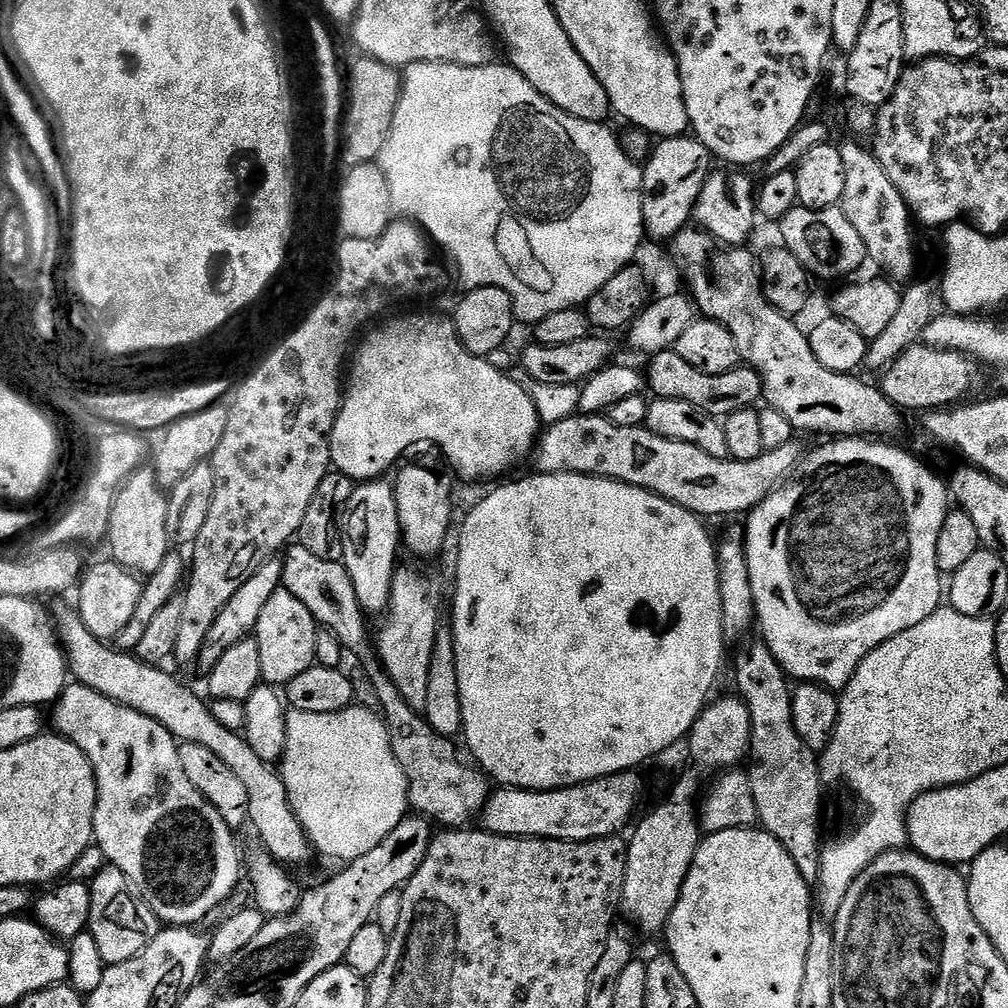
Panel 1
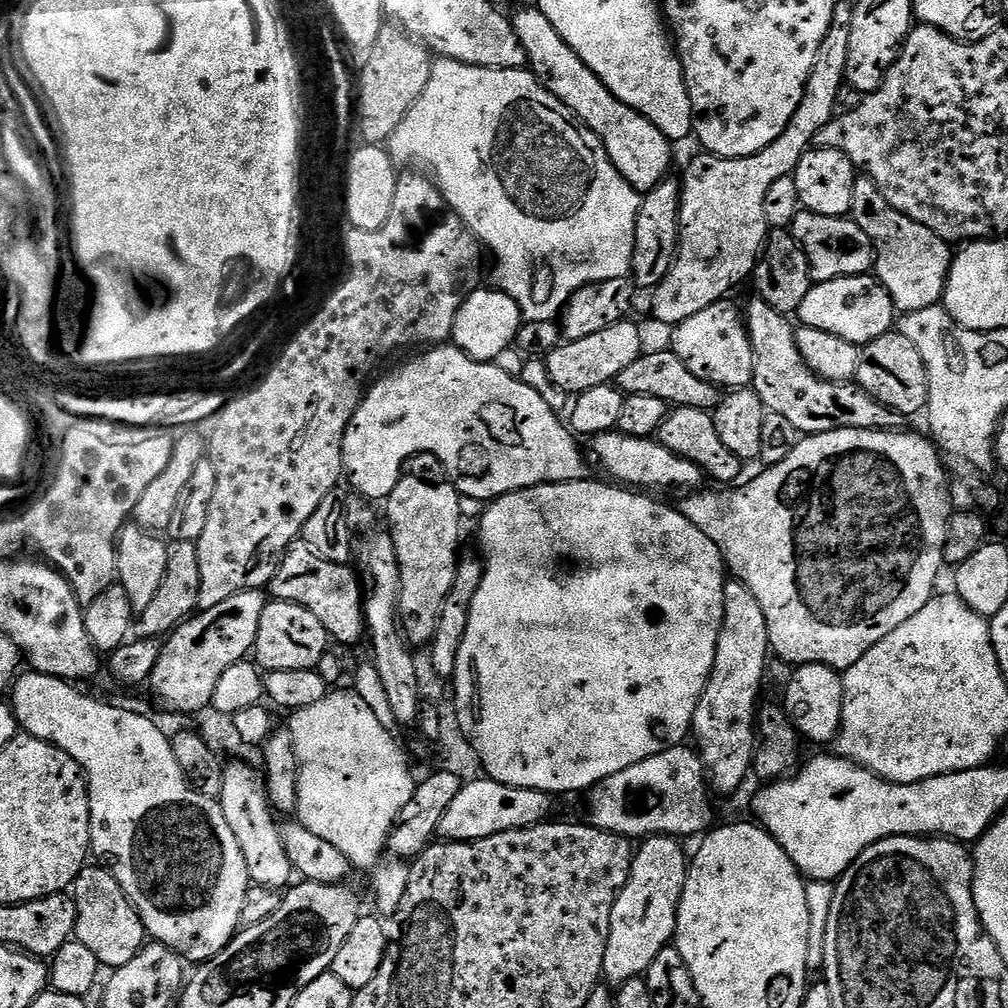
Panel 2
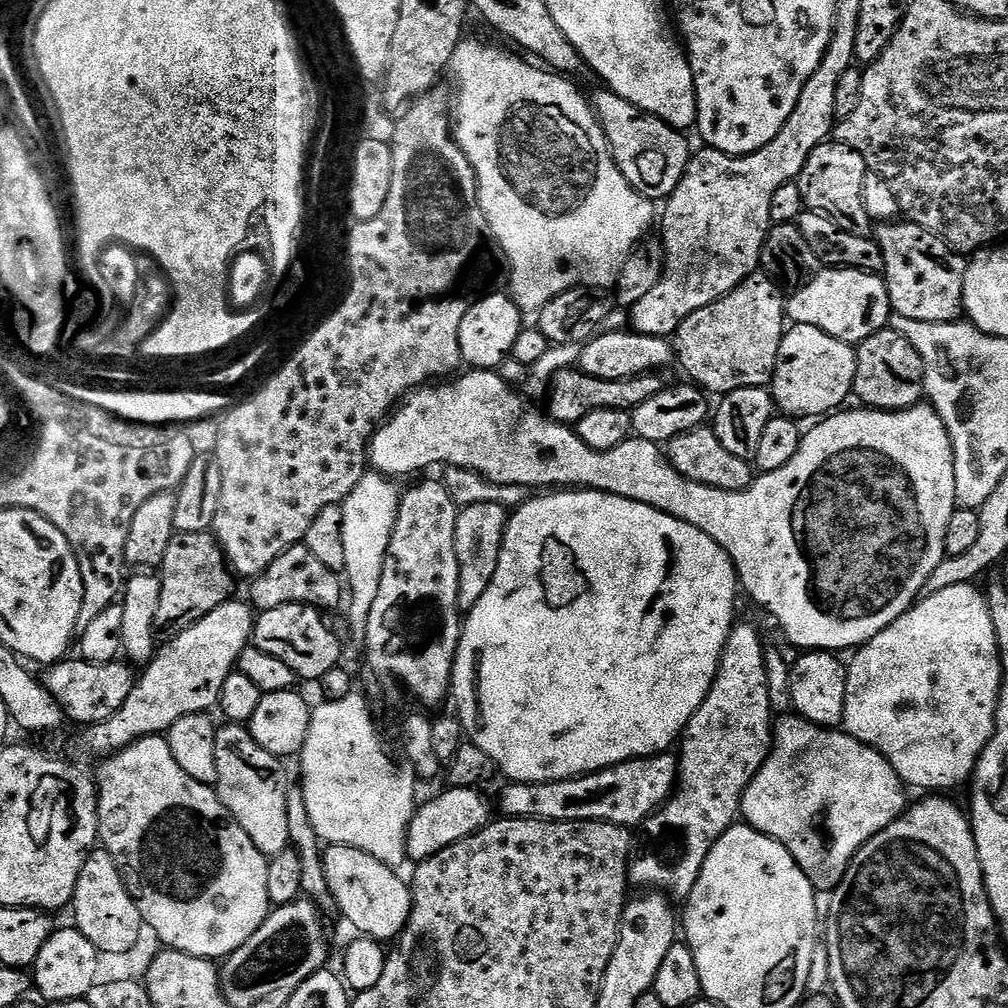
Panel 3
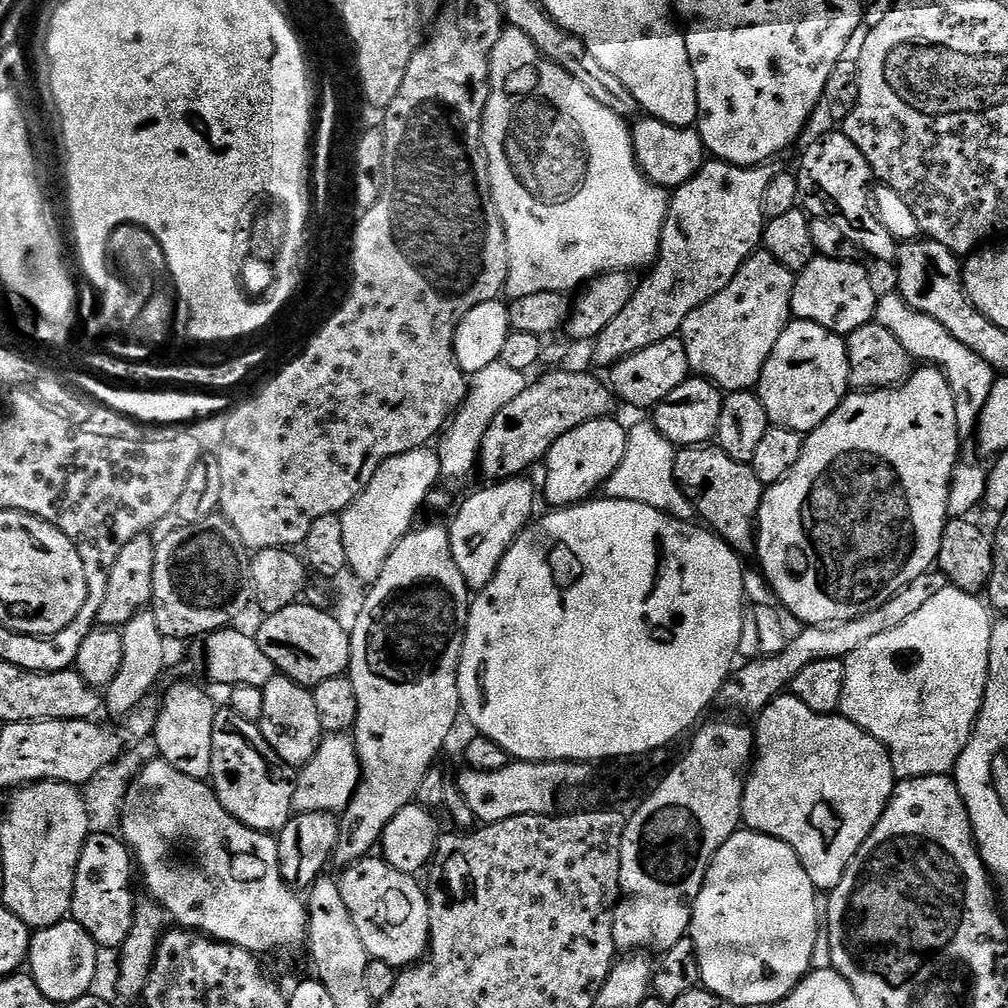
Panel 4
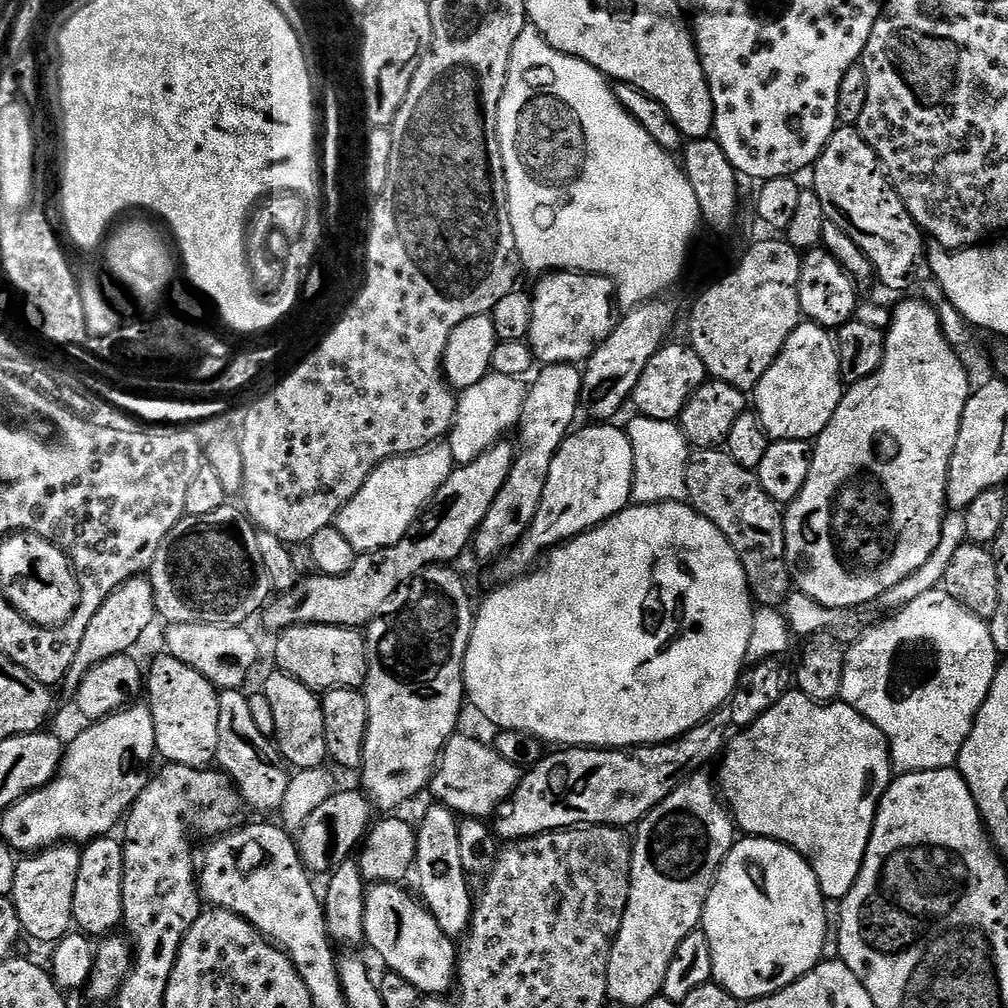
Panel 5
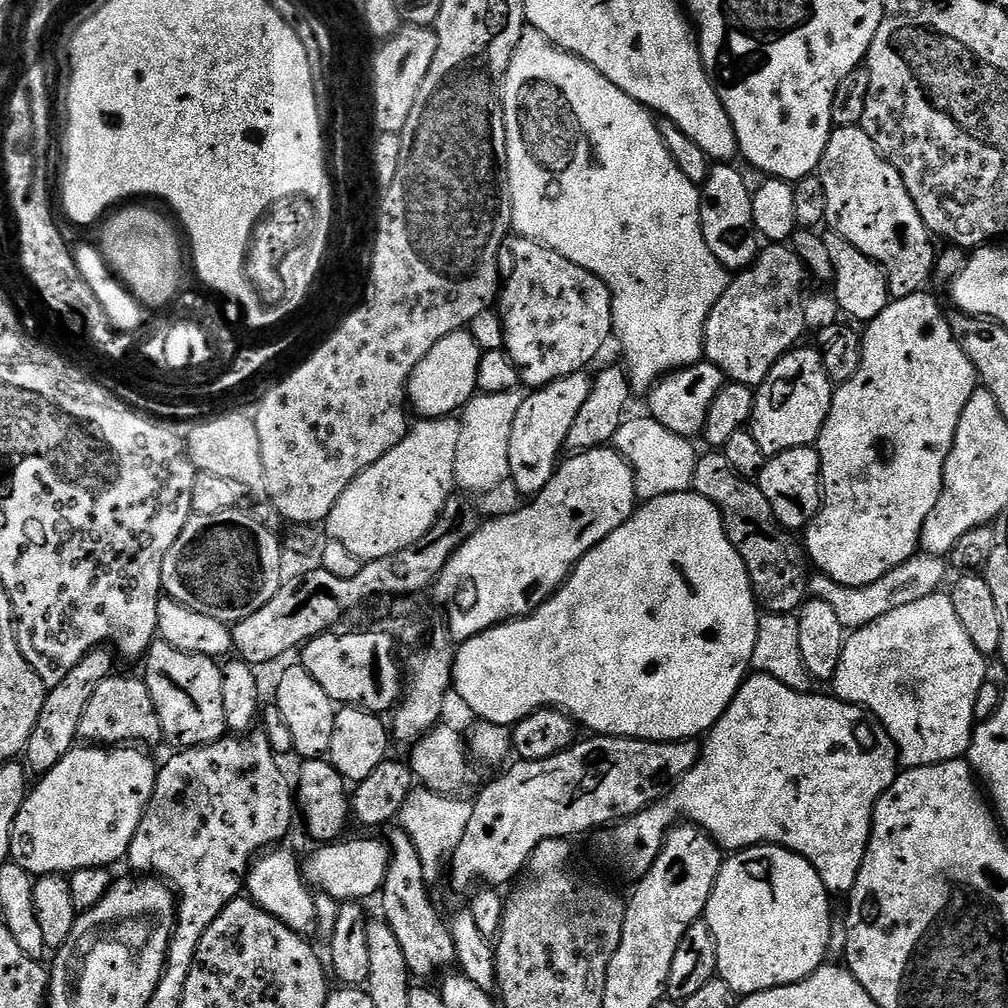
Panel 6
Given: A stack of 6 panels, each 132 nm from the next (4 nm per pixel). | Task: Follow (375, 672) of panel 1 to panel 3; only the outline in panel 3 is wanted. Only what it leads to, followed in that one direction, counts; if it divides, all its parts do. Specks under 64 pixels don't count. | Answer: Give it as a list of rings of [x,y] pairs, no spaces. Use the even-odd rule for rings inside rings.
[[[302,542],[278,554],[278,558],[274,558],[274,562],[270,562],[270,566],[266,566],[260,576],[251,577],[249,584],[252,585],[248,588],[246,600],[257,613],[287,604],[306,604],[317,610],[336,608],[340,604],[340,592],[342,596],[341,577],[332,572],[330,566],[318,562],[318,558],[314,558],[314,554],[310,554],[310,550]]]

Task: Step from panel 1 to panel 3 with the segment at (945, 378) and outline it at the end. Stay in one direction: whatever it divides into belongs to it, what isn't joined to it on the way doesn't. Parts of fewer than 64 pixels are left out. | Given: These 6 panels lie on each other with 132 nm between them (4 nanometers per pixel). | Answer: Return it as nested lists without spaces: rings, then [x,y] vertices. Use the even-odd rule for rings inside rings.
[[[891,327],[883,328],[881,332],[870,334],[856,348],[856,373],[852,383],[855,399],[861,405],[874,408],[882,412],[900,412],[903,408],[913,408],[915,404],[925,399],[924,395],[924,367],[918,350],[902,334],[893,332]]]

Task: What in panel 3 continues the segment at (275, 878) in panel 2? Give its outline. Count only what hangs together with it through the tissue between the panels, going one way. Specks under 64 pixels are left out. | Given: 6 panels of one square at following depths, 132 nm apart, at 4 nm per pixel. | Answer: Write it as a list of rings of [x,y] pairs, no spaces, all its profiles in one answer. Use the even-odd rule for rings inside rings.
[[[228,722],[216,729],[214,762],[218,766],[214,785],[216,796],[223,802],[229,816],[246,830],[254,846],[269,858],[289,851],[286,798],[290,781],[284,777],[281,757],[262,750],[245,725]]]

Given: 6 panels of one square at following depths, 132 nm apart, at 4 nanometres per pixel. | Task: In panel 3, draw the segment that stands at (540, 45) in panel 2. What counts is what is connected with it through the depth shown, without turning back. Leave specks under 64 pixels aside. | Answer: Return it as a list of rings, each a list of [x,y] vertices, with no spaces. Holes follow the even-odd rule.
[[[601,90],[596,97],[593,95],[590,103],[606,134],[614,162],[618,170],[622,170],[626,182],[650,201],[667,201],[688,169],[690,151],[688,140],[684,137],[687,135],[607,90]]]

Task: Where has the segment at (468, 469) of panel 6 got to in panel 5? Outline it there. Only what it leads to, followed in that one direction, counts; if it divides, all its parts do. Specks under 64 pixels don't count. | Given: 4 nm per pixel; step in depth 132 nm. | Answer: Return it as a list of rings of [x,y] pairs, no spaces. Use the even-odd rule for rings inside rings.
[[[489,371],[482,382],[463,389],[456,401],[456,417],[452,430],[446,437],[448,449],[452,451],[453,461],[457,465],[469,464],[499,442],[508,431],[520,423],[522,406],[526,402],[529,385],[521,378],[506,378],[506,374]]]

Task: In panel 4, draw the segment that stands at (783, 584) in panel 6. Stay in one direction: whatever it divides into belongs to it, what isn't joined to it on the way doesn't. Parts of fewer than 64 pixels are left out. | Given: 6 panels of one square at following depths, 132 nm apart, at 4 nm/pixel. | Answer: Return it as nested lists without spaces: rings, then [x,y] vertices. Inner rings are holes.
[[[701,446],[698,448],[682,448],[673,460],[673,472],[681,493],[696,508],[697,517],[721,540],[741,554],[751,553],[756,546],[756,515],[760,513],[760,503],[764,497],[766,486],[754,474],[751,464],[734,462],[730,454],[726,454],[719,446]]]

